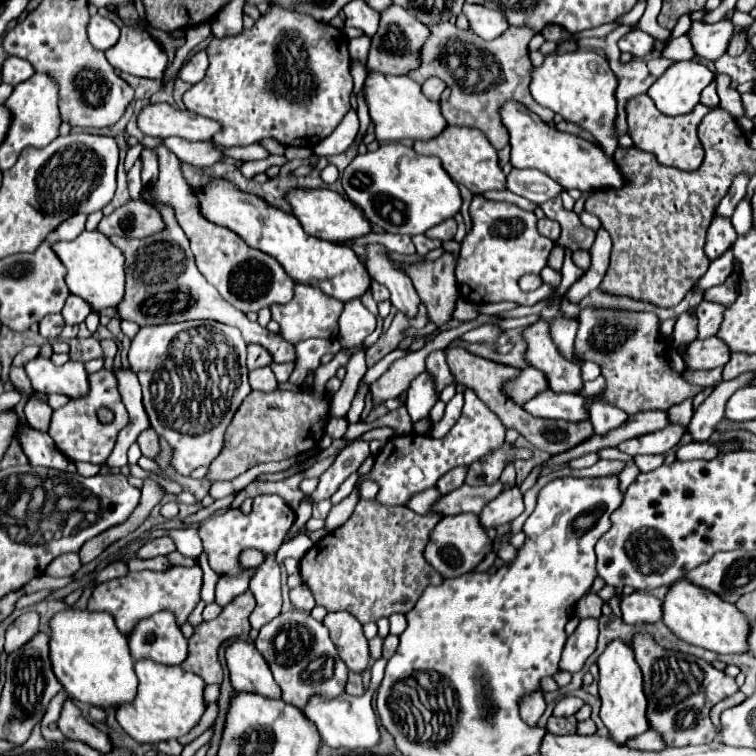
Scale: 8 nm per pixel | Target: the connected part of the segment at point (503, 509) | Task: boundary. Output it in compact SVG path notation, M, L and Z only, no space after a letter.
M511 488L507 492L501 492L495 500L491 500L479 514L481 526L485 530L489 528L497 528L501 524L511 522L513 518L517 518L523 512L523 496L519 492L519 488Z

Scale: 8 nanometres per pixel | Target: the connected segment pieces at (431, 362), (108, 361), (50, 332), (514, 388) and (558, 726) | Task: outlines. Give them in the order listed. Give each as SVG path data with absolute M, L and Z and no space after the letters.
M435 350L427 356L427 374L431 376L435 388L437 388L437 394L449 386L449 384L455 384L455 378L447 366L447 360L445 360L445 354L441 350Z
M103 340L101 346L103 346L103 350L105 350L105 368L115 372L115 370L117 370L117 368L113 368L113 358L115 358L115 352L117 352L115 342L113 342L113 340Z
M51 314L51 316L45 316L39 322L39 334L45 336L47 340L55 340L55 338L59 338L63 326L65 326L63 316L61 314Z
M523 368L519 372L517 378L513 380L507 380L503 384L503 392L505 396L509 396L509 400L521 404L521 402L527 402L529 396L535 396L537 392L543 392L547 390L547 380L545 380L545 374L541 374L539 370L535 368Z
M551 716L547 722L547 730L553 734L575 734L577 732L577 720L571 718L555 718Z

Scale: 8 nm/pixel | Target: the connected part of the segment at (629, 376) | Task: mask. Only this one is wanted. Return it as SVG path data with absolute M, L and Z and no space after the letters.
M583 308L577 328L577 360L595 362L605 378L605 390L601 398L627 412L629 416L645 410L669 410L671 406L693 398L701 392L699 386L689 384L679 372L669 366L669 342L661 336L661 320L653 312L631 312L631 310L605 310L605 308Z

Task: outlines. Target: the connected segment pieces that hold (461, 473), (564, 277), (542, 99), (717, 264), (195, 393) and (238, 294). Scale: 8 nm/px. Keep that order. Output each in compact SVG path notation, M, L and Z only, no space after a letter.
M461 466L449 470L445 476L441 476L441 480L437 480L437 490L441 494L447 494L451 490L457 490L463 484L465 474L467 474L467 468L461 468Z
M567 250L567 252L565 252L565 264L563 264L563 268L561 268L561 284L557 286L556 293L563 296L563 294L569 290L569 286L575 284L577 278L581 278L583 274L585 274L585 270L581 270L581 268L577 268L577 266L573 264L571 252Z
M575 50L575 52L551 52L545 56L541 66L533 66L529 92L537 104L551 108L555 114L561 114L567 122L575 122L589 130L603 146L607 156L613 156L617 148L615 138L615 88L617 76L609 68L605 56L599 56L593 50Z
M729 248L723 256L719 256L717 260L713 260L709 264L709 270L705 272L703 278L699 278L699 282L695 284L695 290L703 290L705 292L711 286L723 284L731 272L733 272L733 250Z
M211 320L143 326L131 340L129 364L143 386L145 412L151 420L153 430L159 436L167 438L167 442L173 446L173 468L179 474L189 476L195 468L209 466L213 458L221 452L225 428L229 426L241 400L251 392L251 386L247 382L245 348L247 348L245 340L241 338L241 332L237 328L211 322Z
M157 146L155 152L159 154L159 180L151 188L153 202L171 206L175 212L175 218L183 232L187 234L191 242L191 250L195 254L195 264L199 272L205 276L205 280L217 288L217 292L237 310L241 312L259 312L261 308L267 308L271 304L287 304L293 298L295 280L289 280L289 274L283 272L281 264L273 260L273 256L265 256L263 252L257 252L249 248L233 230L225 226L211 224L199 214L197 198L193 194L193 188L183 180L181 176L181 162L179 158L169 152L165 146Z

